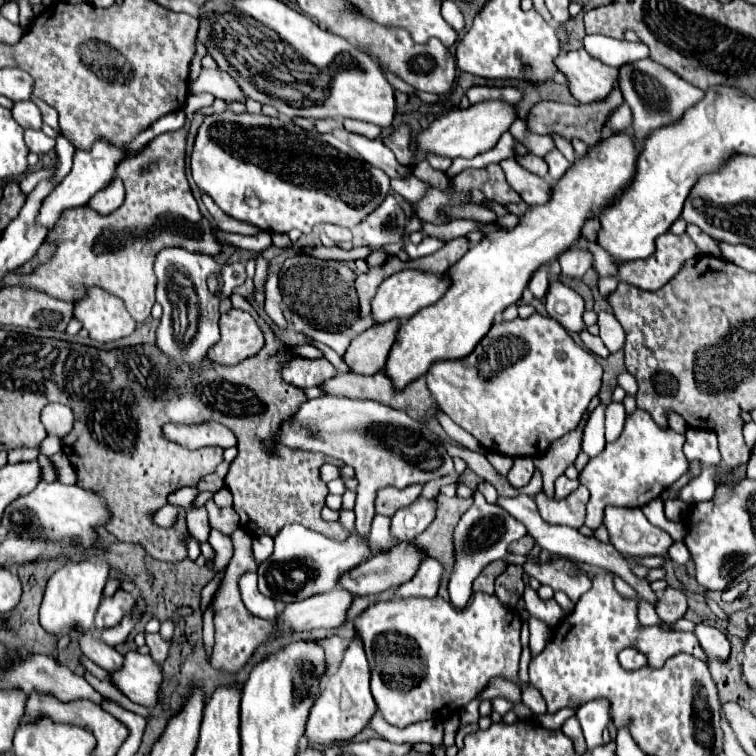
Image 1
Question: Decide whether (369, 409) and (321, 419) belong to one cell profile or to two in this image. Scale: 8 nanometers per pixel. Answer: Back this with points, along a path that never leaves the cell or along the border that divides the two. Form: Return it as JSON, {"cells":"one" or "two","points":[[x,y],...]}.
{"cells":"one","points":[[342,420]]}

